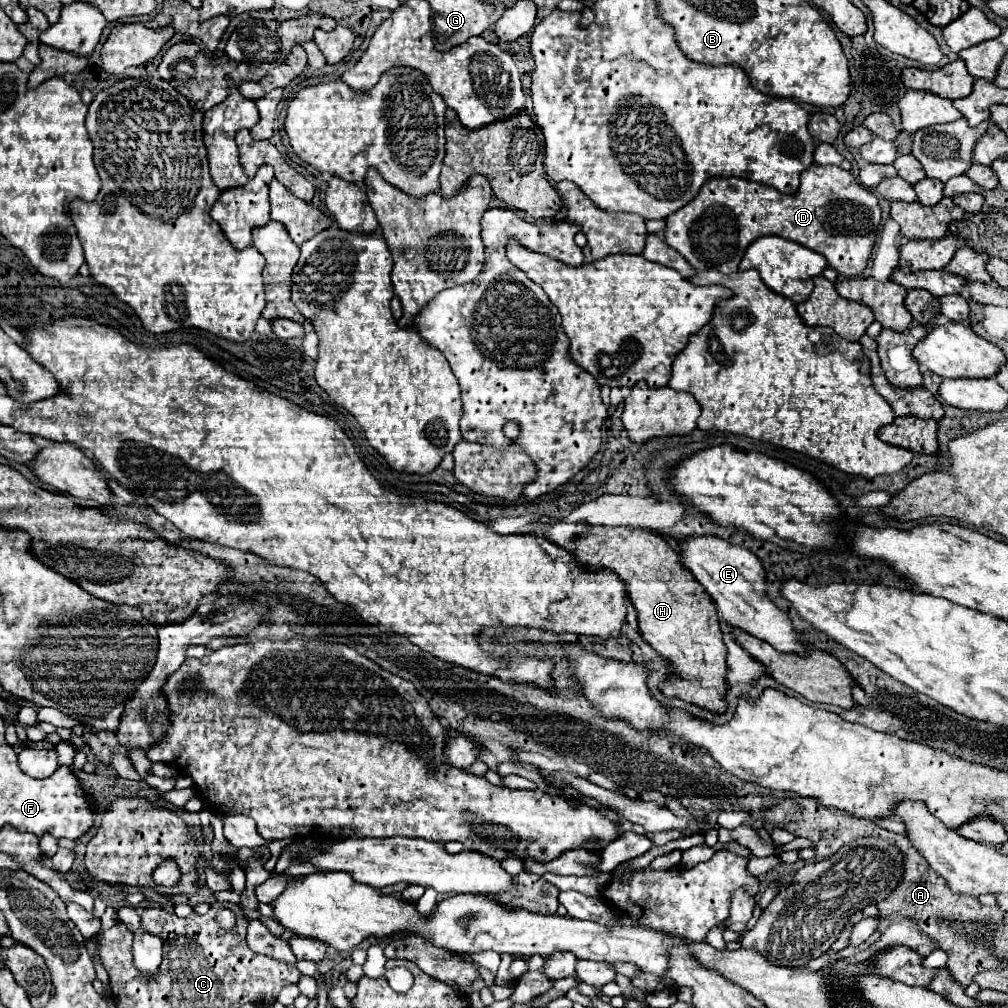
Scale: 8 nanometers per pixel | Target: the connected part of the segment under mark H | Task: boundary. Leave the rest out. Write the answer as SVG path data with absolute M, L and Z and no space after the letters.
M587 527L575 537L575 549L573 549L575 561L583 565L587 571L599 571L599 569L611 569L615 571L627 585L631 603L637 609L637 621L639 631L643 639L661 655L669 665L669 681L661 683L659 689L667 697L683 699L691 705L697 705L701 709L707 709L711 713L725 713L725 691L727 691L727 647L723 643L723 631L719 625L719 615L715 611L713 599L703 591L701 583L695 581L695 577L681 567L677 551L671 549L671 545L655 531L649 529L633 529L633 527Z

